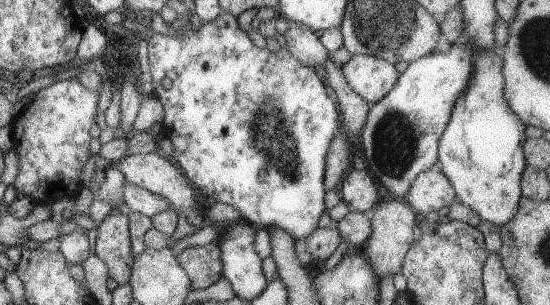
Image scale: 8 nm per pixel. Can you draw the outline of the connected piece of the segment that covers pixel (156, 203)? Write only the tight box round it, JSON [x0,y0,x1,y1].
[123,182,173,218]

